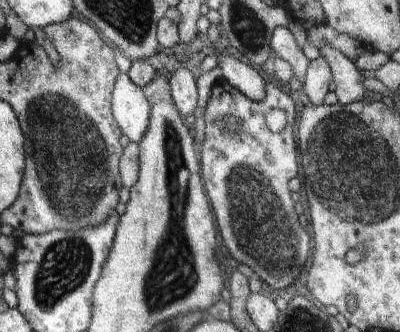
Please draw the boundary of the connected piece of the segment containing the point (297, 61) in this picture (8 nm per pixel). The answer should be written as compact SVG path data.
M277 26L272 31L270 46L271 50L274 50L278 57L284 59L292 66L293 74L303 86L310 61L302 52L302 49L296 45L290 30L287 27Z

